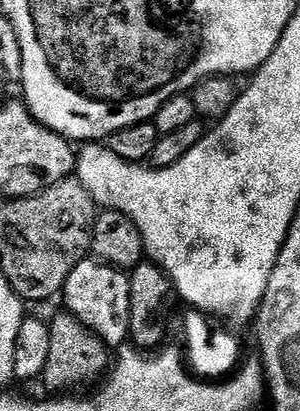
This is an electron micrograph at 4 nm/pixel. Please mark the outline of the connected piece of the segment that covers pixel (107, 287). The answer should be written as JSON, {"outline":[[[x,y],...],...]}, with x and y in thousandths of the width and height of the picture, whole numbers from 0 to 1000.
{"outline":[[[290,625],[263,635],[240,664],[227,664],[213,701],[223,742],[217,749],[237,764],[257,766],[287,796],[310,798],[380,849],[403,847],[420,813],[440,805],[433,681],[437,672],[410,652],[323,625]]]}

